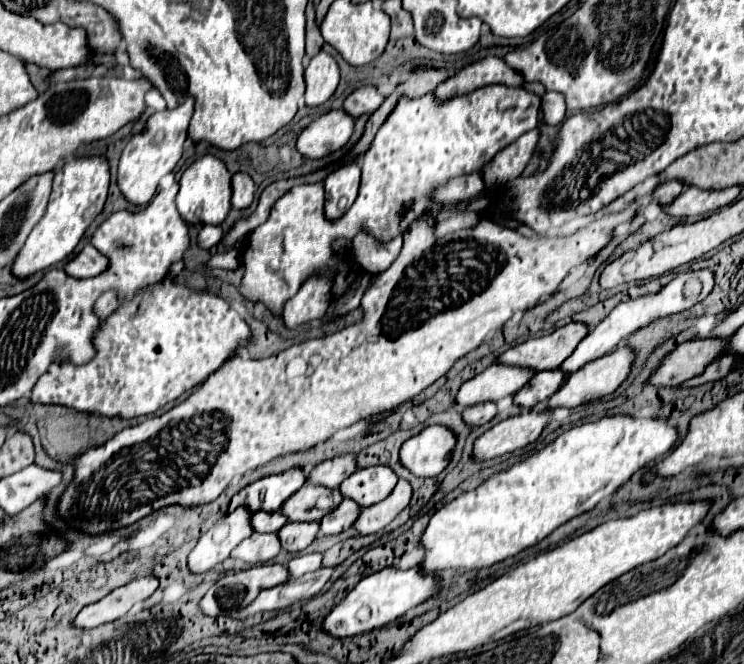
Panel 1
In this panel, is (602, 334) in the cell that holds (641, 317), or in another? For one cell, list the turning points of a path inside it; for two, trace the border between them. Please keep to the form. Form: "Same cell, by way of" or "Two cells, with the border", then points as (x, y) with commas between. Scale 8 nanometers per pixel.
Same cell, by way of (621, 324)

